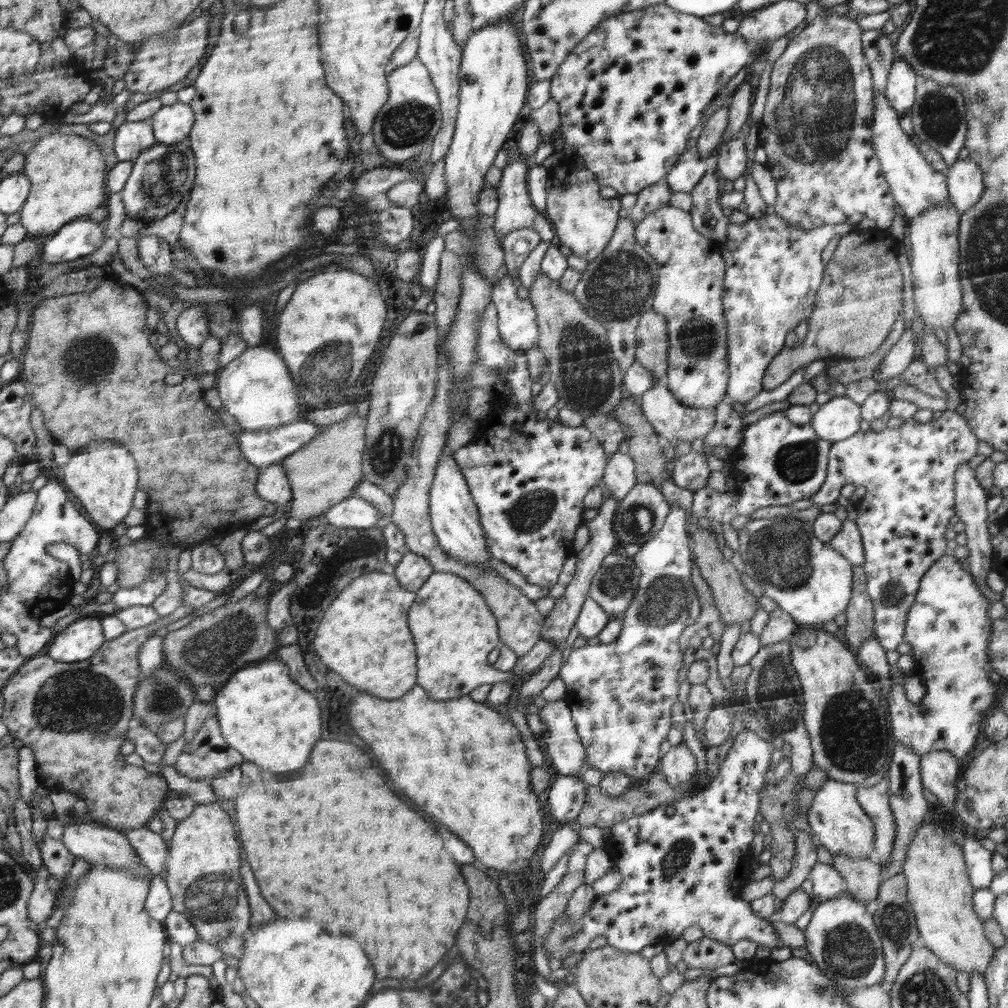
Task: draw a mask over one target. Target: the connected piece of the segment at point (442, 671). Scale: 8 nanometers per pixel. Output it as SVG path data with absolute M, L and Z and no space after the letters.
M434 572L418 590L418 604L410 612L410 628L414 628L414 640L418 640L418 686L425 688L433 700L448 701L469 696L478 687L494 683L513 682L515 687L522 683L515 679L513 671L502 672L488 664L486 656L494 650L499 626L485 595L469 581L452 572Z

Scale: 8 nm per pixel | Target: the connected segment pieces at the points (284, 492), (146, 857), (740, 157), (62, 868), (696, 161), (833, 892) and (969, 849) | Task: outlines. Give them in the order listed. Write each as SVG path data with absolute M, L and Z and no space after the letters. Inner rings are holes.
M280 463L271 464L261 471L257 489L258 496L261 496L262 500L266 500L266 502L272 502L277 506L288 506L291 502L290 481Z
M148 827L127 830L124 836L129 838L130 845L134 846L134 851L140 856L141 863L145 864L154 876L157 875L168 856L168 848L162 836L154 834Z
M737 136L730 142L719 145L717 153L717 174L727 180L736 180L748 166L748 154L744 139Z
M49 835L39 843L39 849L51 876L56 880L64 881L77 856L70 853L60 840L54 840Z
M696 148L686 150L666 176L671 192L690 192L706 172L705 159Z
M818 862L808 877L813 882L813 898L821 902L837 898L846 889L844 877L833 865Z
M966 840L964 848L966 848L966 864L969 866L970 880L974 888L988 889L994 878L991 865L993 853L986 850L978 840Z

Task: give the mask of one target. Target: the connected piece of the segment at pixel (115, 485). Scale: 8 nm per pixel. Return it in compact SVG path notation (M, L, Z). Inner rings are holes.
M96 440L90 448L84 446L82 452L76 452L78 454L72 454L70 460L59 469L63 483L99 527L103 530L114 528L130 512L136 494L138 468L134 456L114 440Z

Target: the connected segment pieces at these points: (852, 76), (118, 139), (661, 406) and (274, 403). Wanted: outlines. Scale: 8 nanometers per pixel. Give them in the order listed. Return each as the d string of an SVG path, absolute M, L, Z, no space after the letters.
M820 8L818 16L807 24L800 34L795 36L782 53L782 55L774 62L770 76L769 92L766 99L763 117L758 122L758 146L764 148L767 154L767 160L764 162L766 168L772 173L776 181L776 200L775 205L768 209L768 212L774 213L774 216L780 216L782 220L788 221L792 228L800 228L800 230L814 230L825 226L826 224L849 223L855 226L864 218L876 222L878 229L890 229L894 222L894 216L897 213L897 203L894 200L893 193L889 187L888 181L881 168L881 161L877 156L877 152L873 147L874 133L872 132L873 116L874 116L874 94L872 88L871 70L868 61L863 55L863 46L861 43L861 35L863 30L852 20L848 20L844 15L828 14L824 8Z
M152 119L138 122L119 121L115 132L114 152L119 161L134 160L156 143Z
M666 378L658 379L650 390L640 396L638 402L641 411L660 435L662 442L676 441L680 443L688 441L692 443L696 438L704 438L715 423L714 407L694 408L682 404L669 391Z
M256 345L247 347L240 356L219 370L215 388L223 400L226 412L235 416L242 429L248 431L273 430L286 426L302 416L298 402L298 388L286 370L286 362L274 350Z

